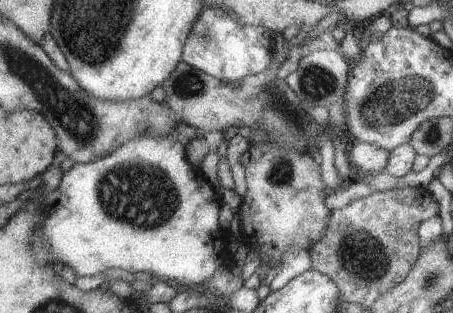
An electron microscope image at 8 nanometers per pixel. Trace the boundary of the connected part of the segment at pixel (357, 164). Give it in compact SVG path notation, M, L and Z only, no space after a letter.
M352 141L346 153L349 156L350 165L367 175L382 173L386 168L391 151L365 142Z

